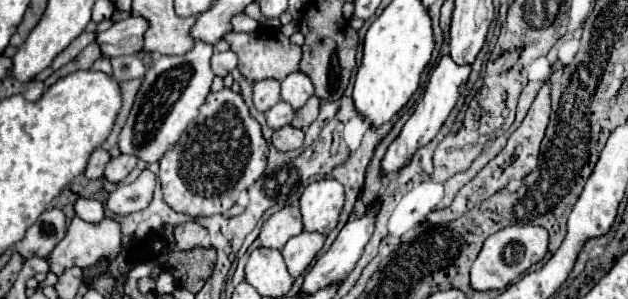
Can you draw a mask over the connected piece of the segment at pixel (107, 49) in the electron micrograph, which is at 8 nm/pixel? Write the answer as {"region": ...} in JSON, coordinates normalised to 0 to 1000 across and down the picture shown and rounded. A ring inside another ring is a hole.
{"region":[[[205,57],[177,84],[170,104],[151,117],[151,137],[164,184],[189,191],[189,184],[212,184],[228,164],[228,110],[231,110],[231,64]]]}

